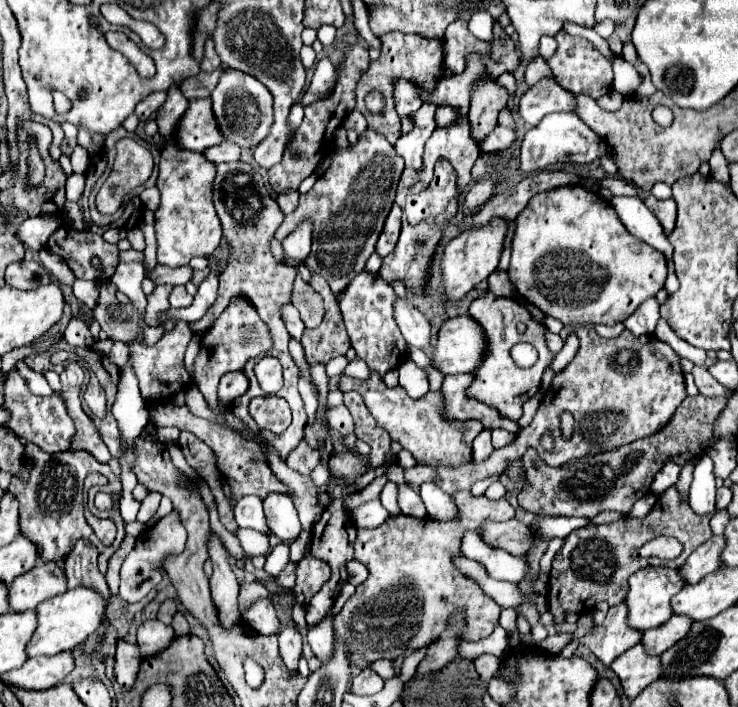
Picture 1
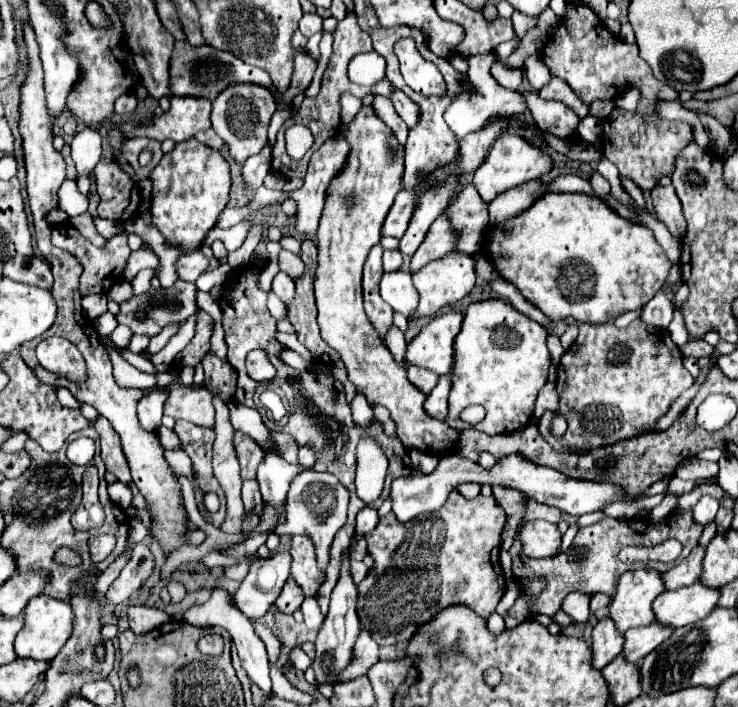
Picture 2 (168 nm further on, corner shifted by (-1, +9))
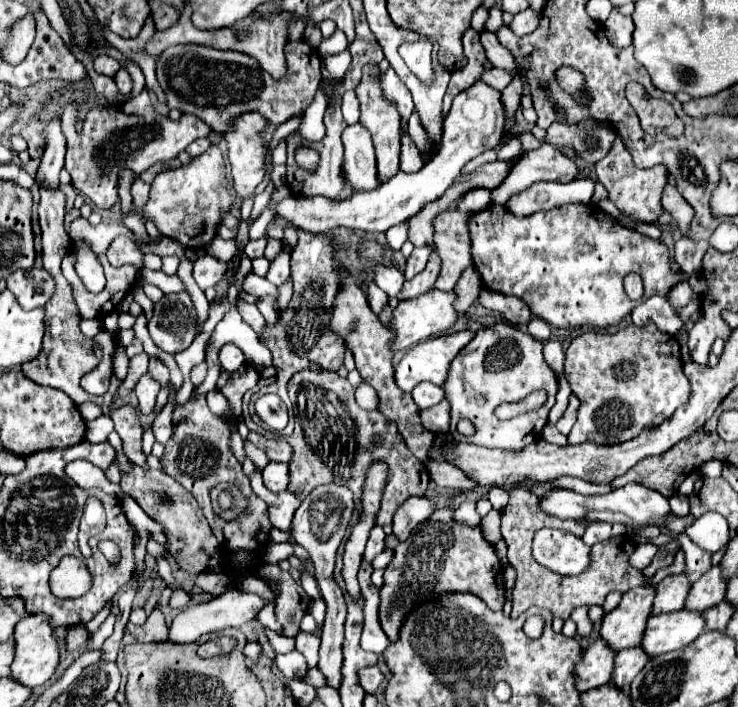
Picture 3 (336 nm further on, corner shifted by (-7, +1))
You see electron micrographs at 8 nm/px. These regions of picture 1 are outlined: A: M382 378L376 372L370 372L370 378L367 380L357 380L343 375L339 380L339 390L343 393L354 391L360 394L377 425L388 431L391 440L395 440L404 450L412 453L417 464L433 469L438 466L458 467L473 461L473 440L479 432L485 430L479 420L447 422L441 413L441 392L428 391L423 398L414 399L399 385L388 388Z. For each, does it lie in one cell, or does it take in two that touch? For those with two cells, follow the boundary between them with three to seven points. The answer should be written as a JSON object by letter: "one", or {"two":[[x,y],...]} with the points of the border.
{"A":"one"}

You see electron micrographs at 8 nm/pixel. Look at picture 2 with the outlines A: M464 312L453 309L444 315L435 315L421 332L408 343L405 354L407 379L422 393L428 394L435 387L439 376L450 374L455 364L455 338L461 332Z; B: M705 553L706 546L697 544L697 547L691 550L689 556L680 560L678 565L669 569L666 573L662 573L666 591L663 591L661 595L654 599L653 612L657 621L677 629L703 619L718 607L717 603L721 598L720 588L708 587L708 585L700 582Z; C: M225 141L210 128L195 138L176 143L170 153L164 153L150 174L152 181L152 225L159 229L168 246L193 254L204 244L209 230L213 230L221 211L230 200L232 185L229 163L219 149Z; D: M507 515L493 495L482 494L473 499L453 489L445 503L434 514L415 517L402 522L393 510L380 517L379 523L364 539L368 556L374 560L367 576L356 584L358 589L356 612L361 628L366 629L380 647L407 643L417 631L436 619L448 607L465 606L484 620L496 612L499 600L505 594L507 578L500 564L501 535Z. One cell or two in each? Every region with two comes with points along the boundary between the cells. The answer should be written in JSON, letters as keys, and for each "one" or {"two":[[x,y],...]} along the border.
{"A":{"two":[[406,365],[425,366],[438,376]]},"B":{"two":[[699,582],[682,586],[666,590]]},"C":{"two":[[193,138],[206,144],[218,151]]},"D":"one"}

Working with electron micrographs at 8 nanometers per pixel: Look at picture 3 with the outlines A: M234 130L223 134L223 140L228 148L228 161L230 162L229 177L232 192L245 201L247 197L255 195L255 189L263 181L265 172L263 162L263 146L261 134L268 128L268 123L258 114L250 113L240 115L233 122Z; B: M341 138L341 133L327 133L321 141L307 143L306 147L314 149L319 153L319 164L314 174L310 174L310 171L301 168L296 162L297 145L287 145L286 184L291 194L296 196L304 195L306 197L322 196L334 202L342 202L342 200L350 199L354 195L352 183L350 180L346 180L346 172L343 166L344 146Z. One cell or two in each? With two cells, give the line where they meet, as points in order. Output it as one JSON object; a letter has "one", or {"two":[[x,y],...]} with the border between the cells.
{"A":"one","B":"one"}

